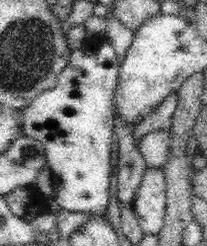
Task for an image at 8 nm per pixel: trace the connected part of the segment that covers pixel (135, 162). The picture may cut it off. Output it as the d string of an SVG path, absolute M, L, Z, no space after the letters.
M115 116L113 125L114 134L118 136L119 144L116 198L119 206L124 208L126 204L131 204L139 180L142 180L142 173L148 166L139 149L134 147L132 128L129 128L127 124L123 124L117 116Z

